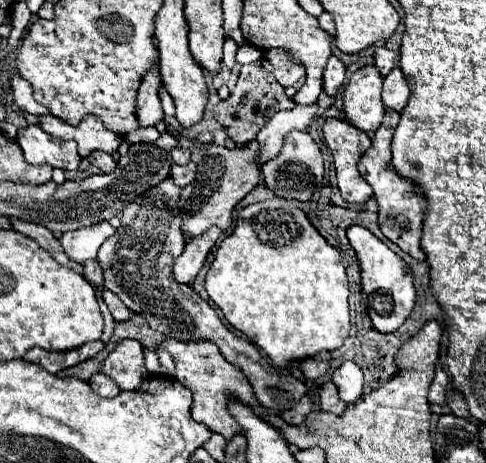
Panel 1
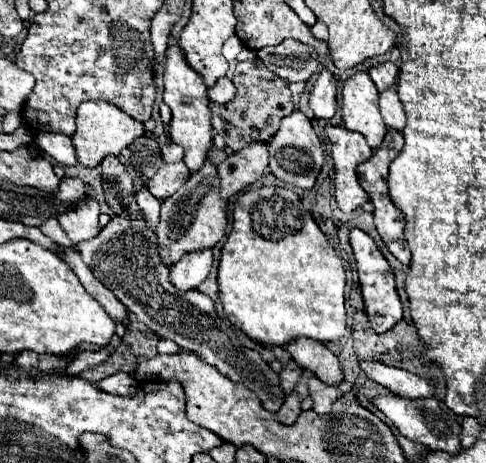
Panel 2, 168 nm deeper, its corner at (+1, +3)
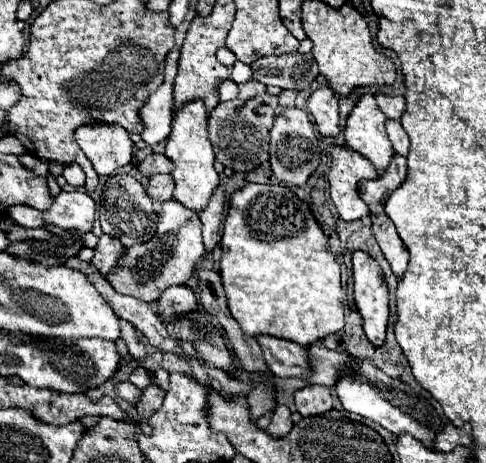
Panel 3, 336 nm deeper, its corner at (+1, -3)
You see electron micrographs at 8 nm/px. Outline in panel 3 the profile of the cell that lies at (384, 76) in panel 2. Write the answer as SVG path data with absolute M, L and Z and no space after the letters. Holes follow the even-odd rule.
M379 92L379 94L375 94L375 100L387 118L399 118L401 112L405 110L403 96L387 96L387 94Z

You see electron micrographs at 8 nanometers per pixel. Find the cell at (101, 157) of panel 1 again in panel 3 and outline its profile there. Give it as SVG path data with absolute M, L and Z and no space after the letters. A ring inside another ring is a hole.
M113 174L107 178L99 196L99 222L105 234L119 238L129 248L135 242L147 242L153 238L157 224L155 218L157 214L153 210L153 202L143 184L139 184L131 174Z

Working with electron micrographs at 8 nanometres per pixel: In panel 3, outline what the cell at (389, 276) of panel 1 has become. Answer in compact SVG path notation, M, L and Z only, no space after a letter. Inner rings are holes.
M353 252L353 282L363 330L373 346L383 346L389 324L389 290L381 266L367 252Z

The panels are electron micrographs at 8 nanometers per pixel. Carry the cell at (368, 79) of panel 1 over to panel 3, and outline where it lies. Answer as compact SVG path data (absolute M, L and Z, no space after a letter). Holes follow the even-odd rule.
M363 94L357 100L347 118L343 134L345 144L369 158L379 172L389 166L395 150L385 132L385 114L371 94Z

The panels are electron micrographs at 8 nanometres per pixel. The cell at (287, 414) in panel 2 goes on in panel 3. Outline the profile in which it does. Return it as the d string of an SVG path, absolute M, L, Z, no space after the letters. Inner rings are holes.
M279 404L279 406L275 408L275 412L273 412L273 420L271 420L271 424L269 424L267 430L269 430L273 436L287 436L291 428L293 428L293 420L291 420L289 408L287 408L285 404Z

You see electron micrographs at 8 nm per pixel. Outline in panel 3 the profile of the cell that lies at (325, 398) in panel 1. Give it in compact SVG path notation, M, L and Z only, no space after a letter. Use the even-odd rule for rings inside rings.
M307 384L295 392L295 404L301 416L317 416L331 410L331 390L327 386Z

